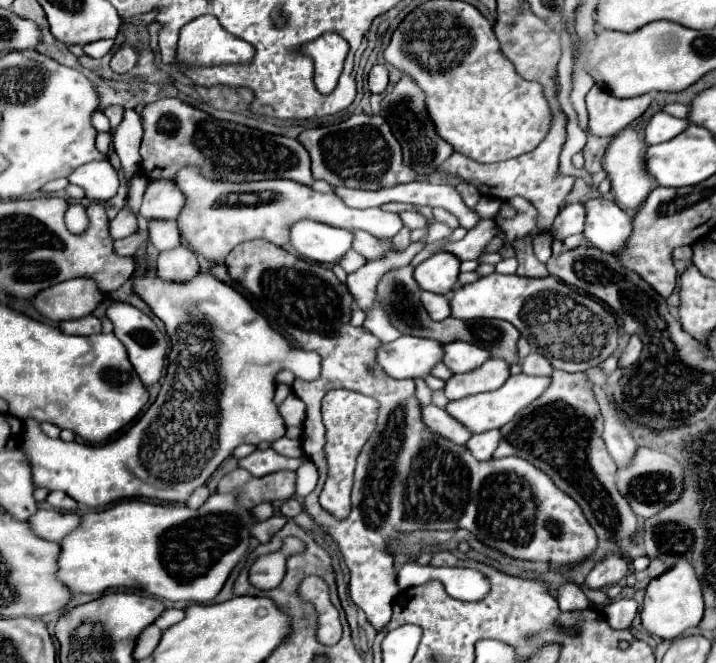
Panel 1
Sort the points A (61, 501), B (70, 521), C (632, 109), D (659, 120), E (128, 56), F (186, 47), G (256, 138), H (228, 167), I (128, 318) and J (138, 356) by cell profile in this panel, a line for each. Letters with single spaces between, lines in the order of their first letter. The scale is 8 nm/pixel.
A
B
C
D
E
F
G H
I J

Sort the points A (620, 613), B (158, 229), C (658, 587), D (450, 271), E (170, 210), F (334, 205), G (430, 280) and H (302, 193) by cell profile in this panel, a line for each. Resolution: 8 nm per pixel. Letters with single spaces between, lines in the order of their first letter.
A
B
C
D G
E
F H

